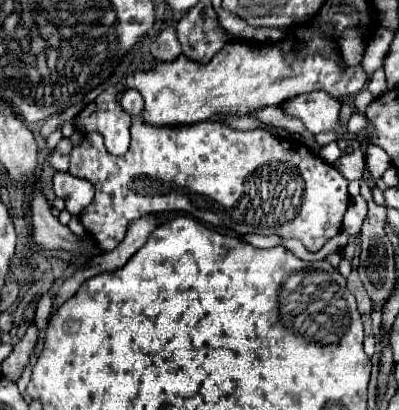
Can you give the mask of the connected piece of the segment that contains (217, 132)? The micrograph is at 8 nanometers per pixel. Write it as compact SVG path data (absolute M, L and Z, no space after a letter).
M128 89L122 107L132 117L132 143L128 153L116 157L106 151L102 133L84 135L84 141L72 149L70 173L84 177L96 187L94 201L80 213L86 233L96 241L100 251L112 251L124 239L126 227L132 219L146 213L184 211L198 221L214 227L230 229L234 233L280 235L284 239L298 239L308 251L320 251L324 243L342 231L342 217L350 205L348 181L340 171L322 161L310 147L300 141L276 137L268 131L236 131L216 121L194 125L166 125L156 127L144 121L142 97L136 89Z

